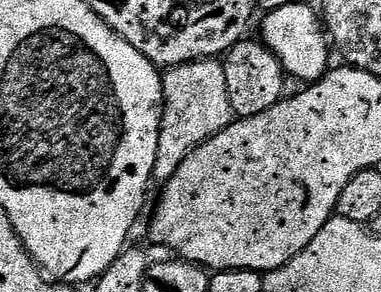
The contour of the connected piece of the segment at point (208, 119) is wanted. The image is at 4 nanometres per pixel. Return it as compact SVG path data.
M216 58L184 63L182 67L166 70L163 82L165 112L161 118L159 157L155 175L158 180L168 181L179 169L179 165L183 165L188 155L234 122L235 116L227 91L225 64Z

